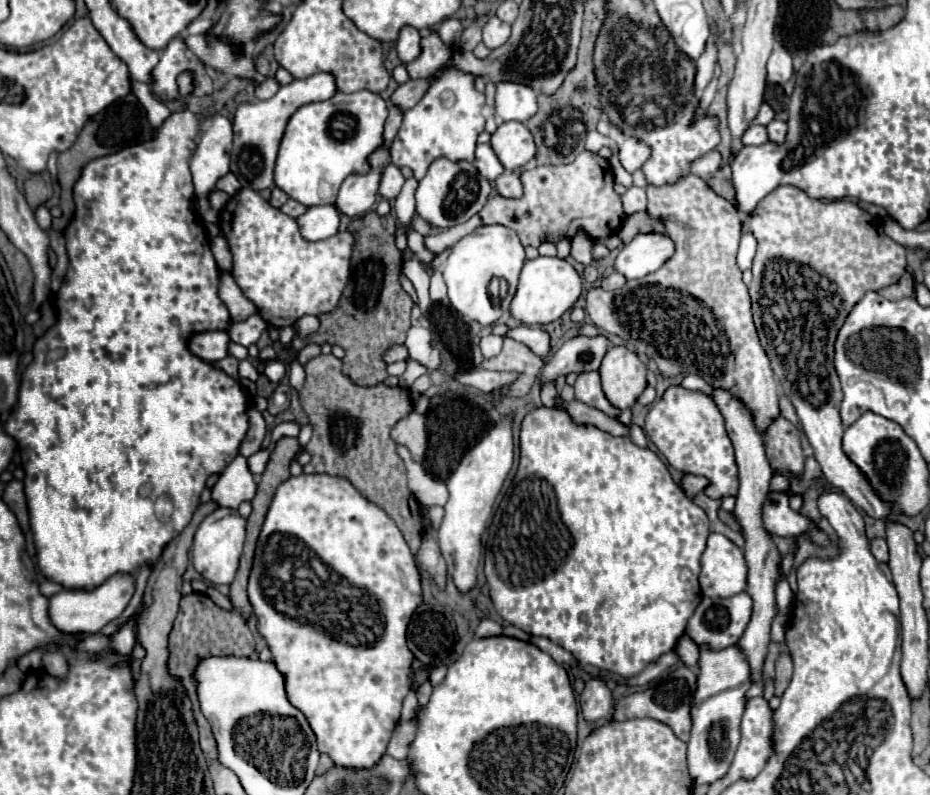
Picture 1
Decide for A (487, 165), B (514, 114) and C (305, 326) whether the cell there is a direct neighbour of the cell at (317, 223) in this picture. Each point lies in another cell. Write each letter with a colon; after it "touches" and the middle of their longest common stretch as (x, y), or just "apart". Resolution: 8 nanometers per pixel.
A: apart
B: apart
C: apart

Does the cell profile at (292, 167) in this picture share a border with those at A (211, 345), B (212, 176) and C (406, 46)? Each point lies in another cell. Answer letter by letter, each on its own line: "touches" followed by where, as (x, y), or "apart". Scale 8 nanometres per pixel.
A: apart
B: apart
C: apart

